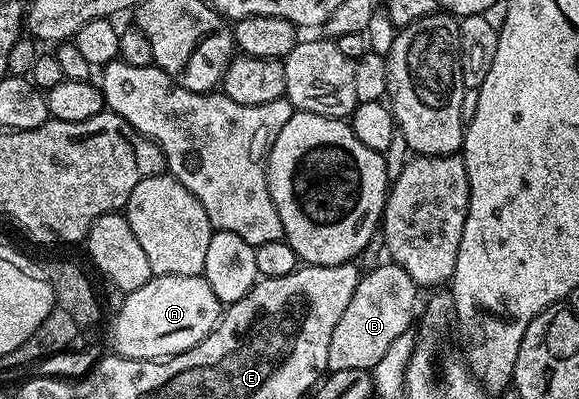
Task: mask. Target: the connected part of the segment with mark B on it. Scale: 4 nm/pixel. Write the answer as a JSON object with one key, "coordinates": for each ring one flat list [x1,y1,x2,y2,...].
{"coordinates":[[389,260,386,263,386,266,375,267,370,274,362,273,355,296,351,296,351,304,347,304,343,316,339,316,339,324,335,324,335,332,331,332,331,348,327,348,330,371,372,371,387,347,397,337,410,333,415,322,413,305,417,302,419,287,396,262]]}

